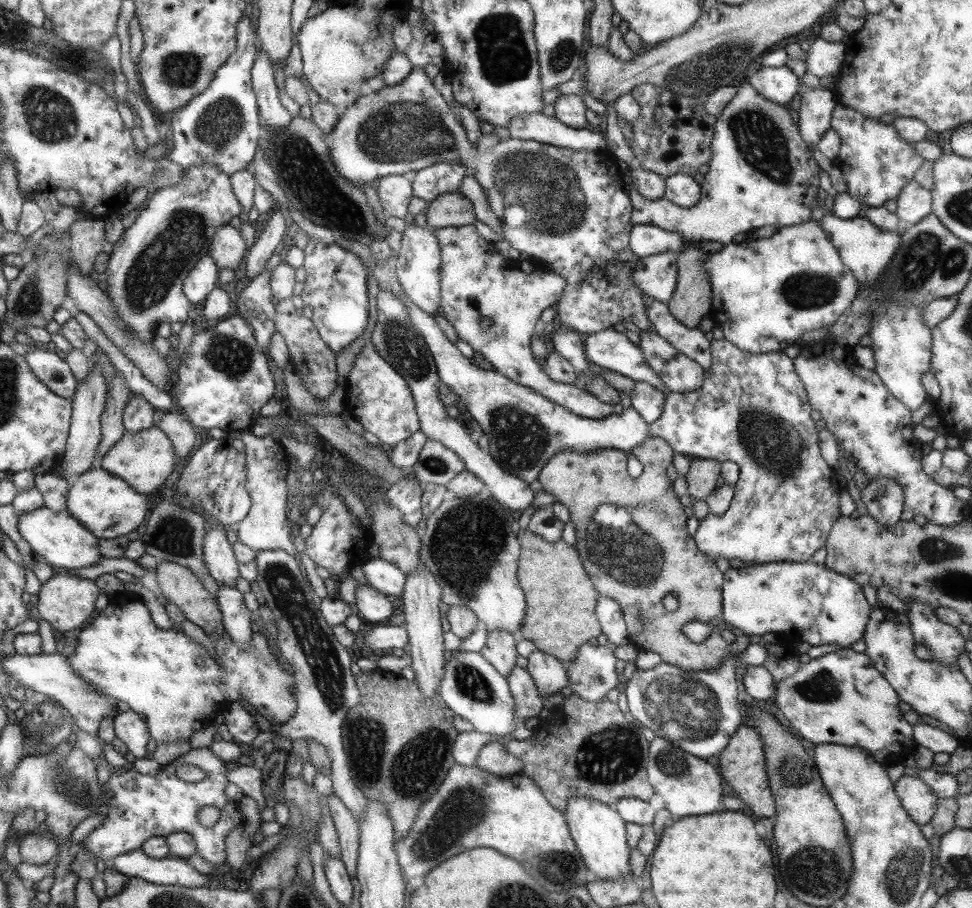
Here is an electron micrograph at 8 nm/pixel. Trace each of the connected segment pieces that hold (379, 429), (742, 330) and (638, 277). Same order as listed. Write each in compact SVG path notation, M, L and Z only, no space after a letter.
M368 341L354 362L347 377L345 410L354 414L364 430L372 432L380 442L394 446L410 438L419 430L419 418L413 394L400 376L384 358L378 355L376 347Z
M810 219L805 223L780 227L771 238L749 237L749 239L741 244L731 243L724 245L724 248L720 252L709 254L708 257L702 258L700 268L702 271L708 273L712 284L711 300L713 303L712 310L708 316L713 321L714 326L722 330L724 339L731 341L732 344L735 344L740 349L746 350L746 352L767 353L783 351L788 346L794 345L804 332L808 332L808 330L820 330L824 326L830 327L840 318L840 315L844 314L844 311L848 310L848 307L855 303L859 297L859 281L856 280L855 273L844 264L842 257L839 255L839 250L835 248L834 242L824 233L823 229L823 226L819 222Z
M667 251L641 258L636 272L632 274L634 284L640 287L643 294L667 305L676 290L677 256L673 251Z

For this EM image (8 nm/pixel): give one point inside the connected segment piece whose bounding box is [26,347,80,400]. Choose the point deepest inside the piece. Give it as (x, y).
(53, 369)

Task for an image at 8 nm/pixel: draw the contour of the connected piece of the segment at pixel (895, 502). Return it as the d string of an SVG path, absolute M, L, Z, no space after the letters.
M874 477L861 490L861 499L868 514L884 527L896 525L904 510L904 491L896 479Z

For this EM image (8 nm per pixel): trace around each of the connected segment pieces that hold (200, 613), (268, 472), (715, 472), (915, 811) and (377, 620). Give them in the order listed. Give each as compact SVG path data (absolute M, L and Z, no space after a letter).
M160 561L156 574L158 575L158 583L160 584L160 589L162 589L164 599L178 606L184 617L202 628L207 635L225 637L223 612L221 612L215 596L208 589L205 589L203 582L191 569L174 562Z
M248 430L231 432L230 438L237 437L245 444L247 456L247 491L251 495L252 506L246 518L236 525L237 536L242 544L254 551L284 550L290 556L298 558L294 546L293 525L288 518L288 494L291 492L290 484L286 483L289 470L289 458L278 436L273 432L266 436L256 436Z
M696 458L685 475L688 494L693 500L705 500L721 482L722 463L715 459Z
M902 775L895 782L895 791L902 801L903 807L911 814L916 824L924 826L931 822L936 812L934 792L919 776Z
M359 584L356 590L355 606L362 620L370 620L374 624L387 623L394 614L392 602L378 590Z

